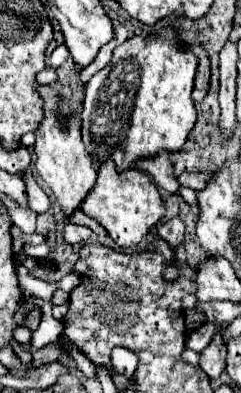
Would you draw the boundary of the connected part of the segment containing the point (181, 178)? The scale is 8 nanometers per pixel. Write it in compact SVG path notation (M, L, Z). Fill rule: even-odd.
M182 173L182 175L178 175L178 182L181 186L186 186L195 191L202 190L208 179L210 177L206 173Z

